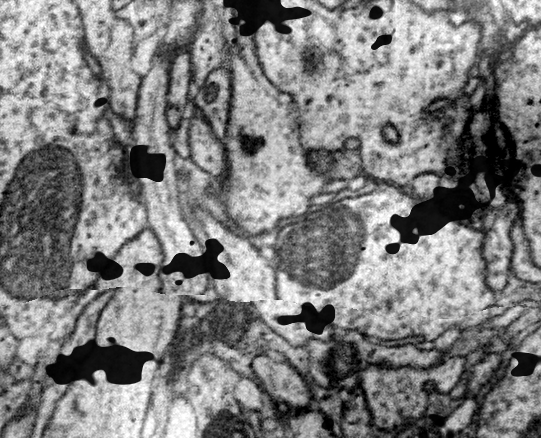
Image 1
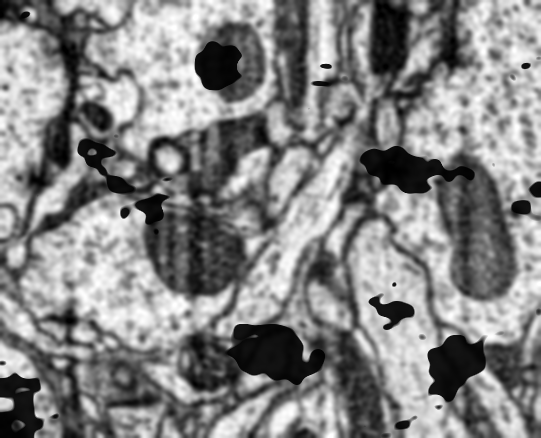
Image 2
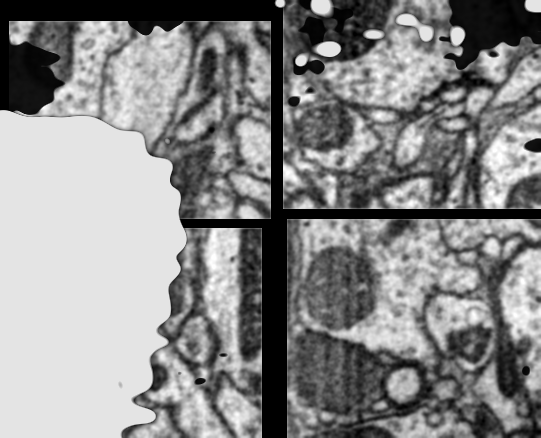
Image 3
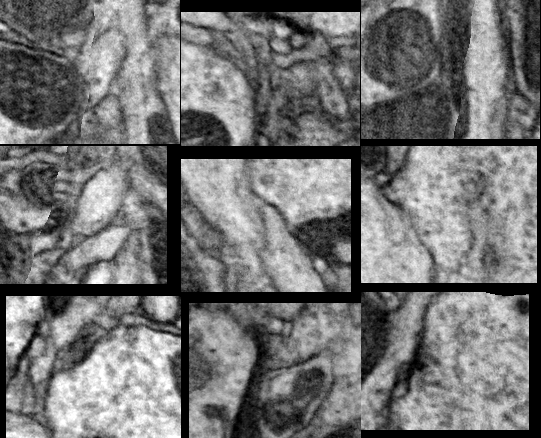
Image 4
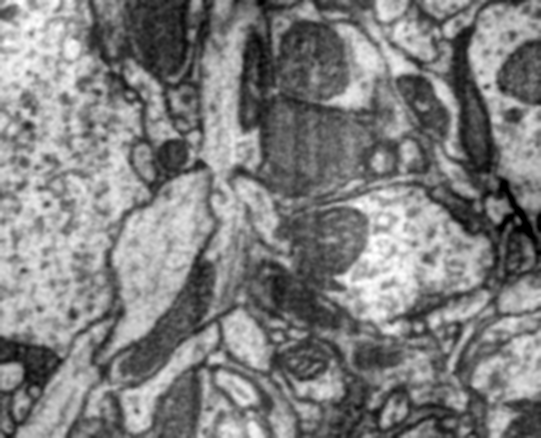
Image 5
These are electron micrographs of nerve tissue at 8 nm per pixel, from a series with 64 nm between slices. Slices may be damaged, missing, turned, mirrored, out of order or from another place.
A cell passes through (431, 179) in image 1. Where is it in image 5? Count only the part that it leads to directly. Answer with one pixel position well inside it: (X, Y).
(410, 153)

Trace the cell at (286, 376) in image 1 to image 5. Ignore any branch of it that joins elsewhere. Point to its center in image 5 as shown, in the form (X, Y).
(246, 341)

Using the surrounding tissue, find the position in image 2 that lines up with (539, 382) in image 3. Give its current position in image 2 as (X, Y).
(33, 157)

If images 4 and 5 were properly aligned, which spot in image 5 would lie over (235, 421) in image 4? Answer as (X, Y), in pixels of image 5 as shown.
(489, 126)

